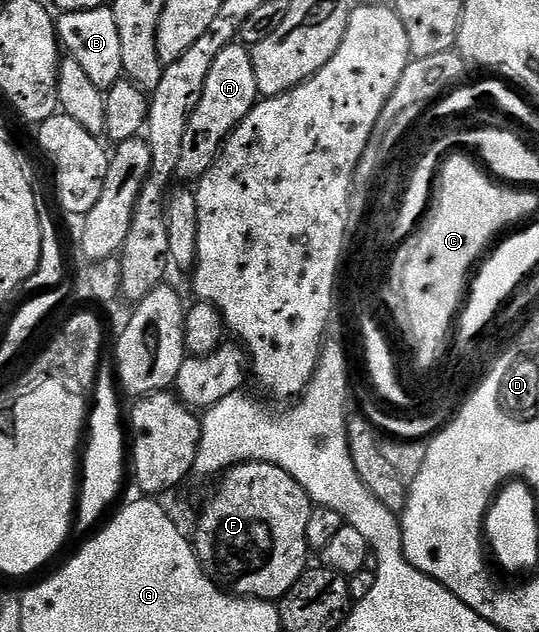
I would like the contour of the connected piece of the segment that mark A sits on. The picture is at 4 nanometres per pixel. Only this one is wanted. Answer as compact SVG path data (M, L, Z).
M240 42L231 43L219 50L219 54L215 54L215 62L211 62L207 80L203 82L203 94L189 116L176 175L185 179L182 180L185 182L196 181L202 176L212 166L223 141L237 128L237 123L253 109L258 99L252 51Z

